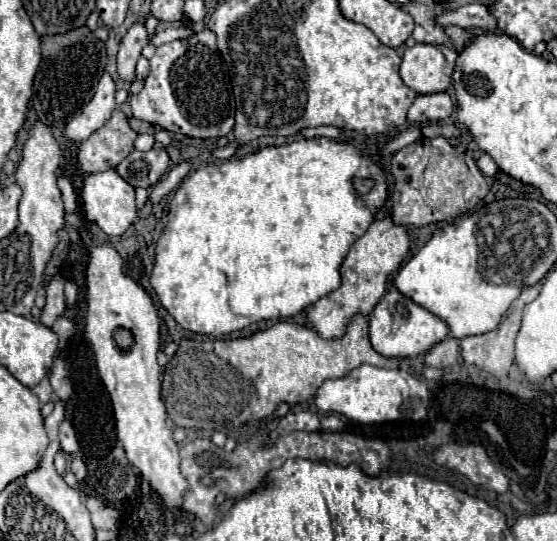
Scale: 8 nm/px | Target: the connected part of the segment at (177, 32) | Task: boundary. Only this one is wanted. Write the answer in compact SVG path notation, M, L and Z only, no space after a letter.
M167 28L167 30L153 34L153 46L163 44L163 42L171 42L171 40L177 40L177 38L189 38L189 36L193 36L191 28Z

